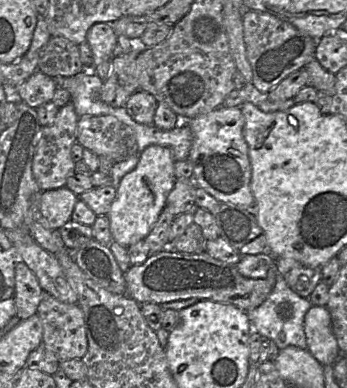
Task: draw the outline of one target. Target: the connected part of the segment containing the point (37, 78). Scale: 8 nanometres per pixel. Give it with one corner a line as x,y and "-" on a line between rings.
37,70
16,87
20,99
30,107
37,108
53,100
58,86
53,77

